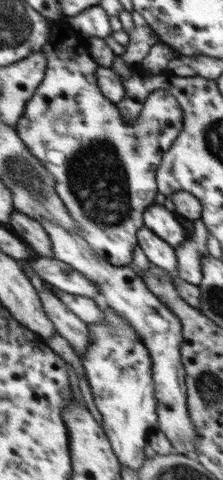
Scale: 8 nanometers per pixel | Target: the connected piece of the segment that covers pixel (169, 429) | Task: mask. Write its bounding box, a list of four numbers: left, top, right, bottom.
[41,219,196,455]

